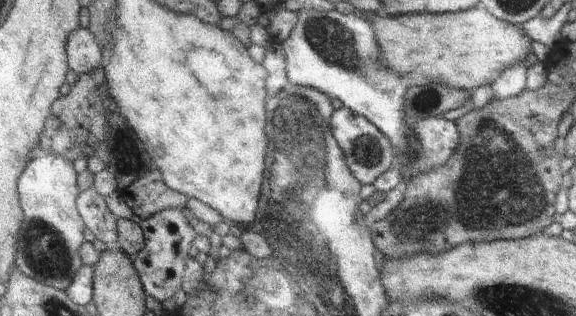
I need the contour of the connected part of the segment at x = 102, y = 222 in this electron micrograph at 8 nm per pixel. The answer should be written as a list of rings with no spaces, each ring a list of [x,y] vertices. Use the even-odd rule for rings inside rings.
[[[93,187],[79,191],[76,207],[85,227],[92,231],[96,239],[100,239],[110,248],[117,246],[117,217],[108,211],[105,198]]]

